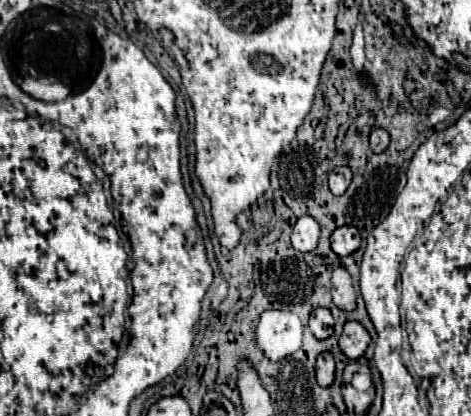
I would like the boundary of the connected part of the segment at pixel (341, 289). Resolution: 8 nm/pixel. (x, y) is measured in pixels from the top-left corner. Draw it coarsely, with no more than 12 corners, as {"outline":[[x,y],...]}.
{"outline":[[335,269],[333,303],[341,311],[355,309],[357,293],[351,275]]}

